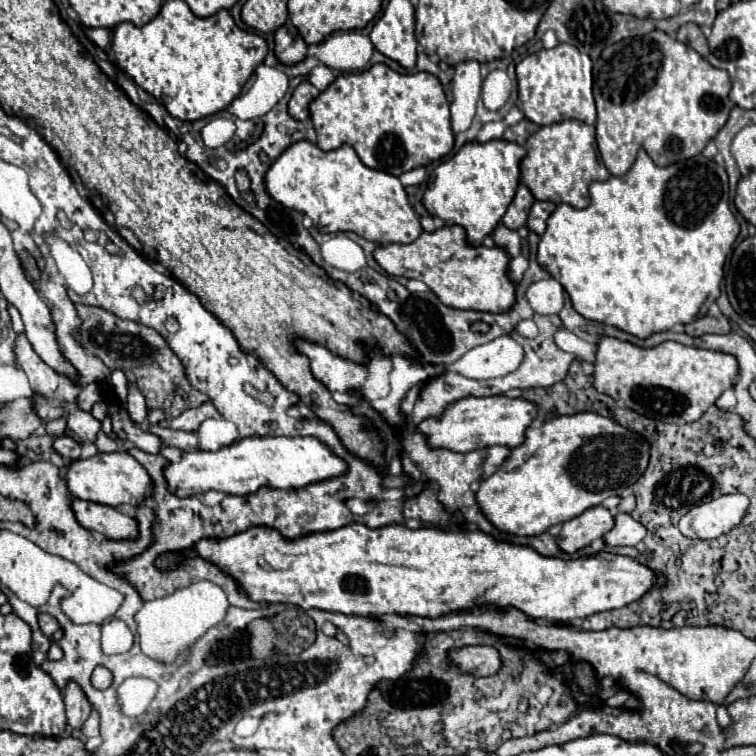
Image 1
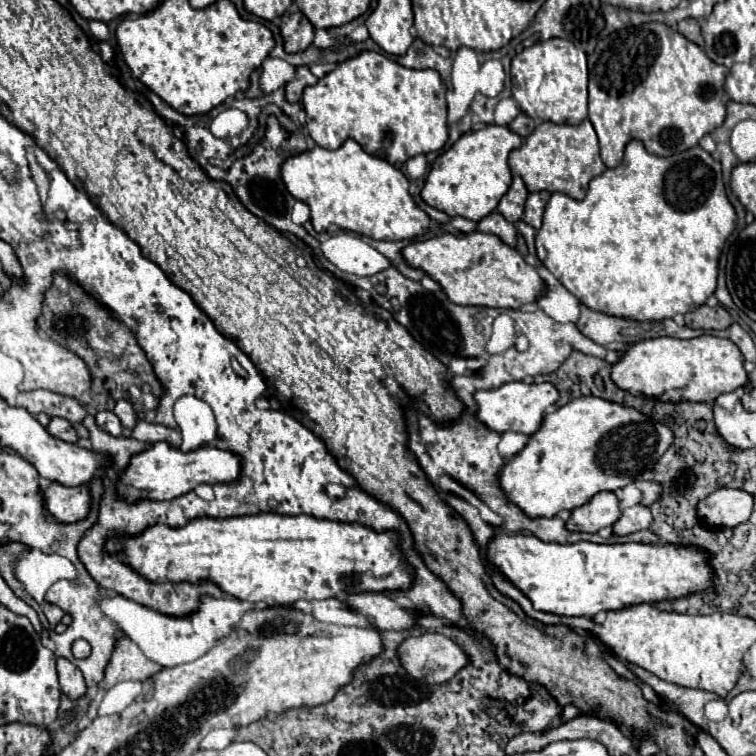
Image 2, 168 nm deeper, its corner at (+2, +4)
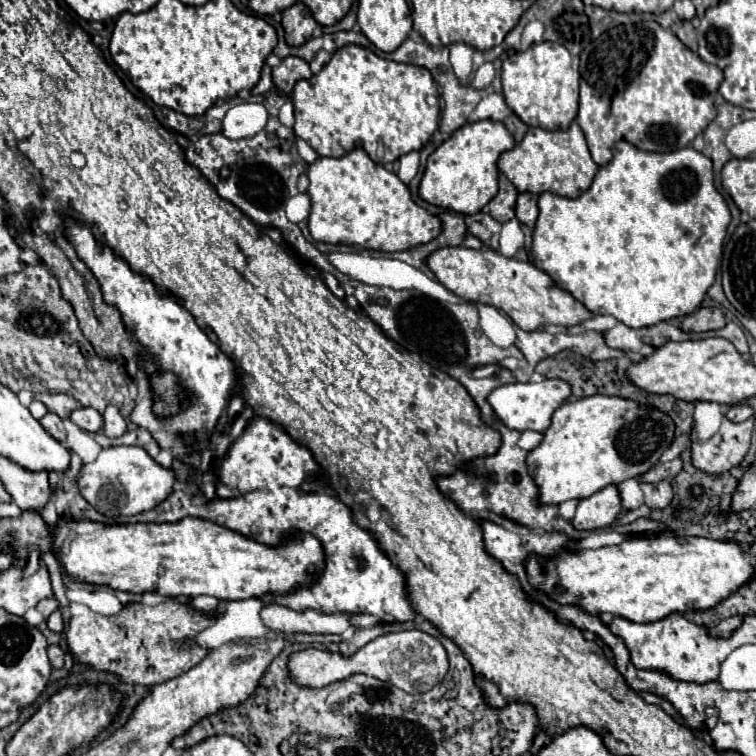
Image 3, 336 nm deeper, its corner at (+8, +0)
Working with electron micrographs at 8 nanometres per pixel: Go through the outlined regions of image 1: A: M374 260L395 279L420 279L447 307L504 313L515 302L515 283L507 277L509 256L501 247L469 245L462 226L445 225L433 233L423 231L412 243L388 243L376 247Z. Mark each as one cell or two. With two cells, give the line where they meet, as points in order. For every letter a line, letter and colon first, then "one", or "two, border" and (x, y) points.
A: one

